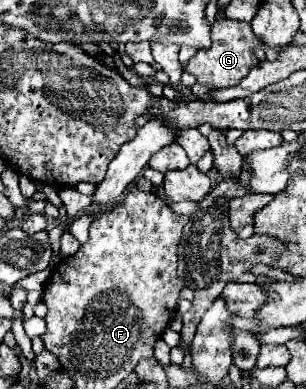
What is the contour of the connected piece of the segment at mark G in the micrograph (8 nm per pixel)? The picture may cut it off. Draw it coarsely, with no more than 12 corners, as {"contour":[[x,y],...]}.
{"contour":[[213,24],[209,50],[185,68],[197,82],[229,88],[241,82],[261,46],[251,24]]}

